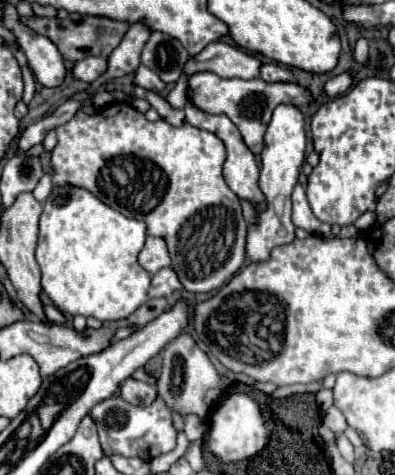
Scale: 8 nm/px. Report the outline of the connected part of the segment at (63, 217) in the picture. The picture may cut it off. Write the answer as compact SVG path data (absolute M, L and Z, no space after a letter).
M55 186L43 202L39 220L37 264L41 268L41 290L63 314L95 316L101 322L113 322L131 316L145 300L151 276L137 264L137 254L145 244L145 222L123 216L103 204L89 190L79 186Z

